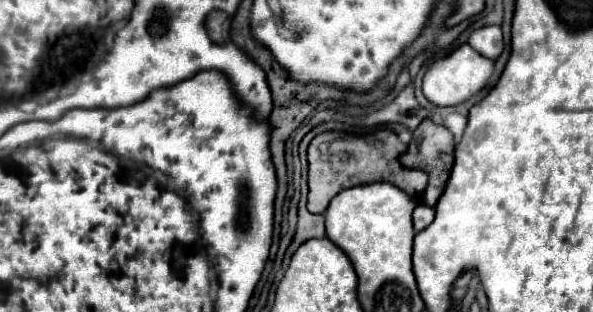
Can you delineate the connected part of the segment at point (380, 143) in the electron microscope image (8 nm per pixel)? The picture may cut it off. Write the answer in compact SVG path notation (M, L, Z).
M334 131L314 137L308 147L308 187L310 187L308 211L324 213L328 209L330 199L340 191L376 181L388 181L398 189L402 189L412 199L420 199L426 189L428 175L418 169L402 167L398 157L404 151L406 145L392 131L378 131L368 139Z

